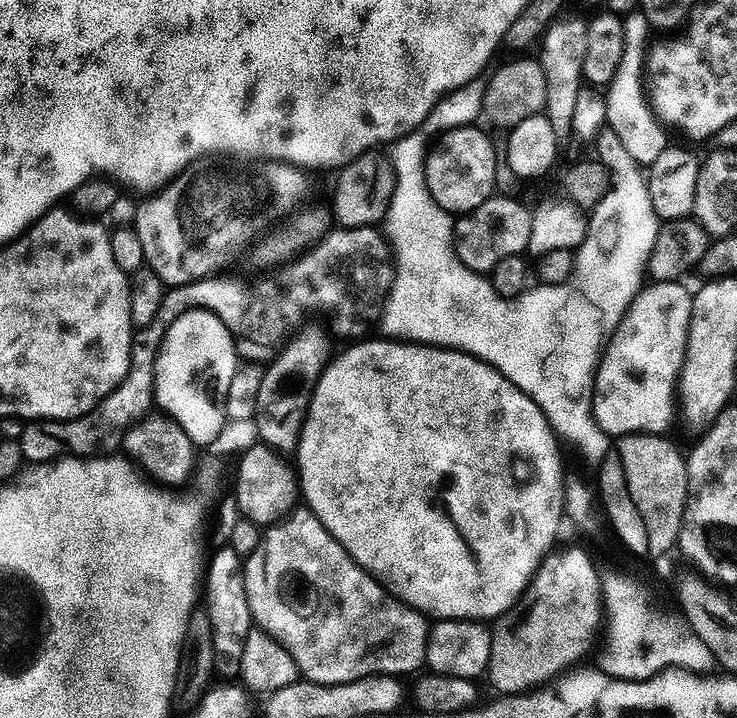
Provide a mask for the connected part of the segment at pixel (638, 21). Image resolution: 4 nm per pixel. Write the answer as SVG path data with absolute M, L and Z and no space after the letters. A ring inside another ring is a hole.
M638 10L625 15L623 21L622 59L614 72L614 78L604 90L604 97L607 102L605 125L621 139L622 146L629 151L630 156L635 161L638 161L642 166L649 166L668 145L667 131L652 114L651 105L647 101L644 89L644 67L648 48L648 41L646 42L646 40L650 25L644 14Z

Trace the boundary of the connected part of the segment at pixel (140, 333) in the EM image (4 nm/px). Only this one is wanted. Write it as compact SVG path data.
M196 283L177 284L169 287L162 298L162 306L158 306L158 314L146 322L146 326L136 328L132 337L132 353L130 354L130 366L126 378L106 398L102 398L96 407L90 409L85 416L79 416L73 420L29 420L25 423L20 435L20 445L25 461L35 466L45 462L51 462L61 455L60 448L65 448L65 453L73 456L95 456L97 454L112 454L123 445L124 433L138 420L149 415L154 404L154 374L156 373L156 359L160 353L160 340L166 334L166 330L183 312L190 312L196 308Z

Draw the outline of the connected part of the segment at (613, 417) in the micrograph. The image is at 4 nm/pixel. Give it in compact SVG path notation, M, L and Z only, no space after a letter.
M674 280L645 283L608 339L608 346L596 368L592 412L598 426L602 426L609 437L628 436L632 432L664 434L669 431L692 313L692 292L682 285Z

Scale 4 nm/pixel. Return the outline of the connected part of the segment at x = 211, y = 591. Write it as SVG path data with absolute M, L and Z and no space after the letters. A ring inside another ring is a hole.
M221 546L213 556L211 553L202 577L202 604L208 613L214 634L215 675L224 676L220 678L239 677L246 634L254 627L254 621L246 598L244 560L238 554L234 554L232 548Z

